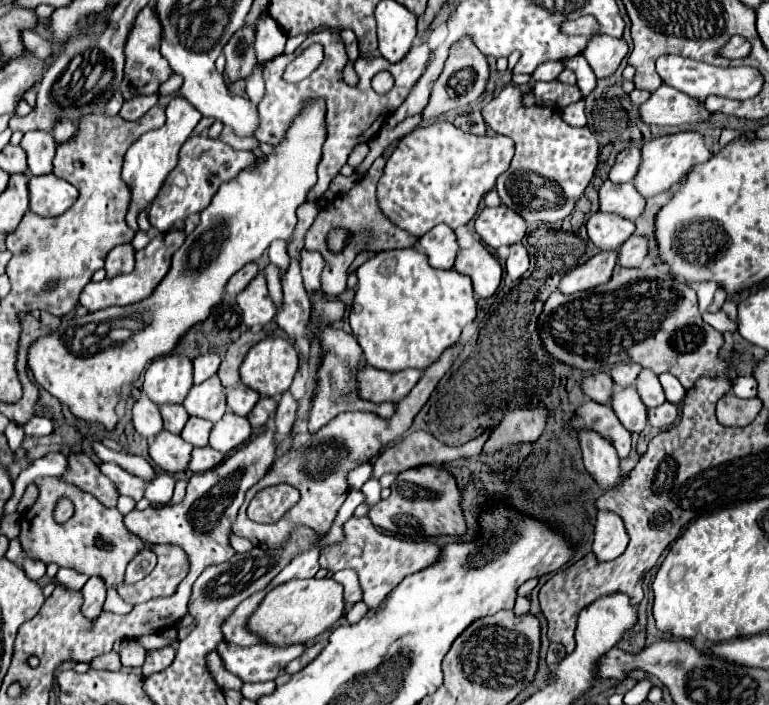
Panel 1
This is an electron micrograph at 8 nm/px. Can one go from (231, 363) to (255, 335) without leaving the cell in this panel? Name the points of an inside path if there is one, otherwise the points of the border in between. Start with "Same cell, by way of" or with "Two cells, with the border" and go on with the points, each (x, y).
Same cell, by way of (238, 346)

